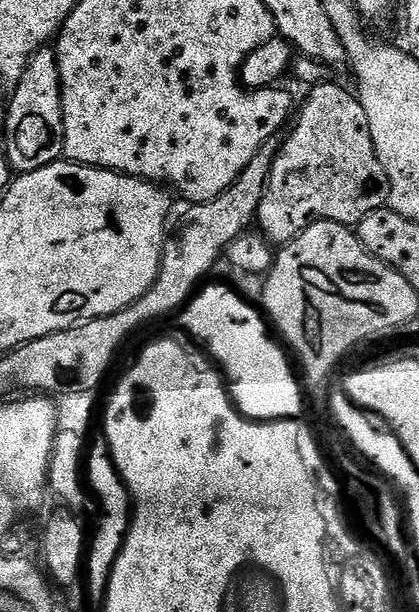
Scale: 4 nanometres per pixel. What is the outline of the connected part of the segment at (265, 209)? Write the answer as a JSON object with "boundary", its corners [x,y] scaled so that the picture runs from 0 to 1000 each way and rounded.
{"boundary":[[[785,131],[766,134],[764,139],[742,142],[733,149],[735,162],[726,167],[726,175],[704,188],[702,198],[695,201],[692,211],[685,214],[687,227],[668,232],[668,245],[659,250],[659,260],[649,270],[649,279],[640,289],[640,306],[625,320],[625,333],[611,348],[609,368],[616,371],[618,381],[628,382],[649,399],[675,399],[699,395],[726,374],[752,363],[804,363],[819,369],[840,373],[850,364],[864,359],[864,353],[883,353],[883,346],[919,342],[926,328],[926,289],[912,275],[912,268],[902,261],[902,255],[893,248],[893,229],[883,229],[883,203],[874,198],[874,176],[864,176],[857,158],[838,145],[819,147],[811,141],[800,141],[800,132]]]}

